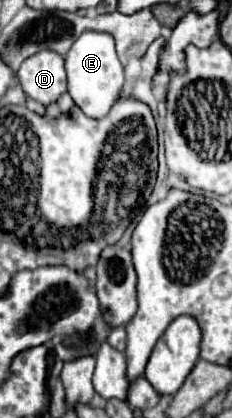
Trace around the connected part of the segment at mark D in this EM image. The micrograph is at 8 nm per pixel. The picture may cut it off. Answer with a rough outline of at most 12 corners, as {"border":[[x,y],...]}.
{"border":[[27,58],[17,76],[25,94],[55,104],[67,92],[63,58]]}

